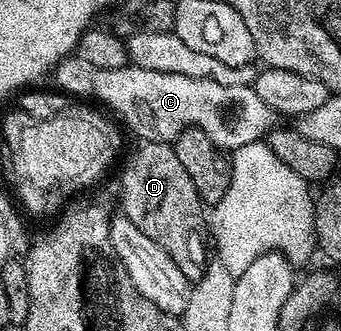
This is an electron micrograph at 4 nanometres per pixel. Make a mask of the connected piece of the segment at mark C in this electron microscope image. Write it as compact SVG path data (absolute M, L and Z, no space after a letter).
M78 56L62 59L55 68L54 77L61 86L57 87L65 95L75 96L80 100L97 98L98 101L105 102L140 137L138 139L144 142L172 144L183 130L196 126L202 132L206 132L206 136L210 136L210 140L214 140L214 144L221 150L233 152L251 142L261 141L272 133L278 121L276 111L264 103L262 96L258 96L258 92L252 86L227 86L218 84L213 78L187 78L170 72L150 72L131 64L122 68L94 68L92 64L86 64Z

